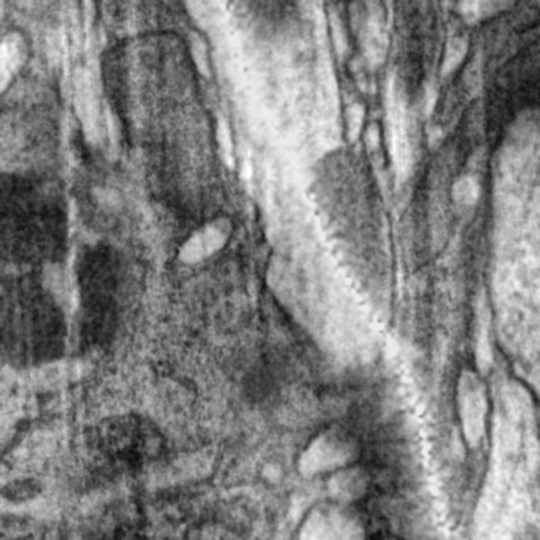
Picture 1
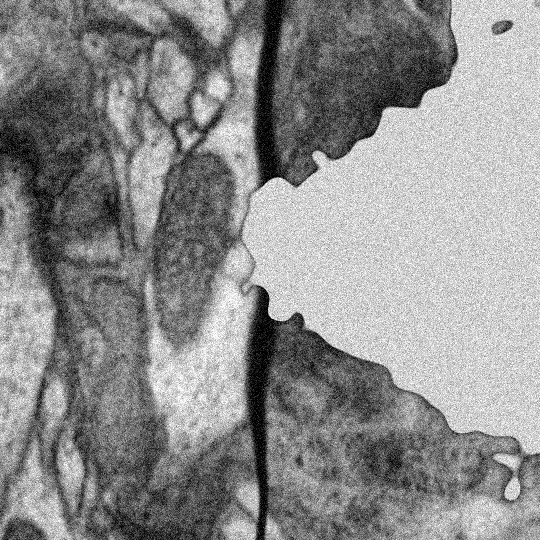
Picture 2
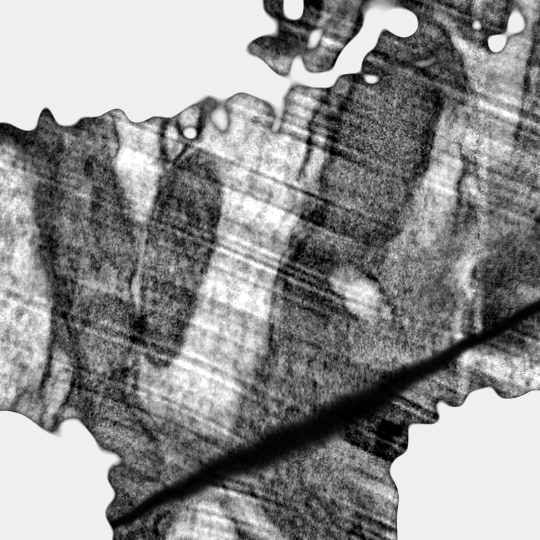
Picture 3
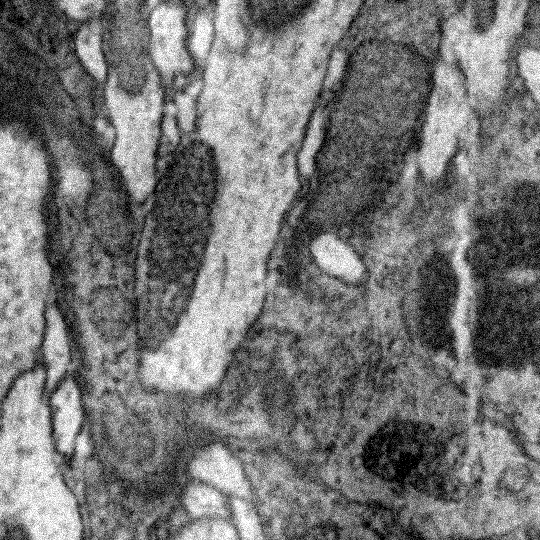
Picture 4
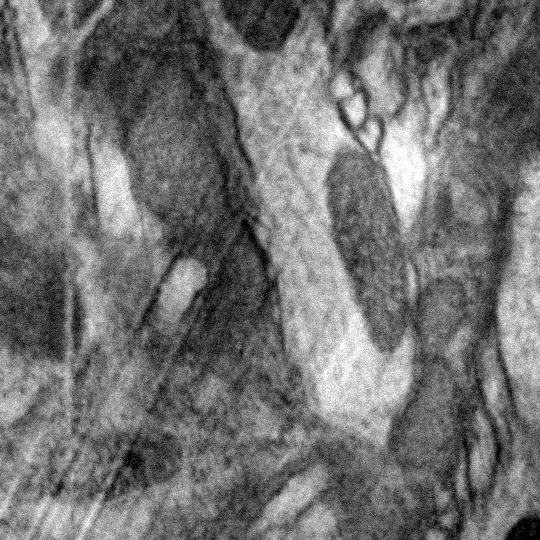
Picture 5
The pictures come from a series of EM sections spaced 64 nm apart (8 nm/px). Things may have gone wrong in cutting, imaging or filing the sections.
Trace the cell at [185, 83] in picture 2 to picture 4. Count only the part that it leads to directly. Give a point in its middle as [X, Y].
[169, 55]

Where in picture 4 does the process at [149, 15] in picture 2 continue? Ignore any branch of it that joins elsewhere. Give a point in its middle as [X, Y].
[81, 3]

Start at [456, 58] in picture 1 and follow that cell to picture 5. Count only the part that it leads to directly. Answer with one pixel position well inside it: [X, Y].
[435, 82]

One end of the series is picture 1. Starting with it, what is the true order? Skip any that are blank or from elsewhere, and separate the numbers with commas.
1, 4, 3, 5, 2

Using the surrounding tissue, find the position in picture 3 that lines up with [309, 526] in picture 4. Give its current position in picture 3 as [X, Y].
[291, 492]

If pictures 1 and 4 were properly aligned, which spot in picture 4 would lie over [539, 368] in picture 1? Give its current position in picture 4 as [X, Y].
[2, 361]

